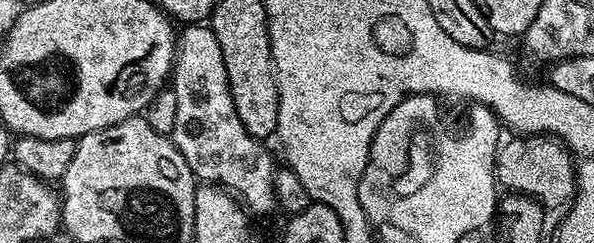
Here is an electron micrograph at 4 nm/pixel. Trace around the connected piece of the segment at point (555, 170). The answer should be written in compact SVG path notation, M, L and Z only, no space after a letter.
M515 135L512 138L512 141L504 140L495 152L495 180L502 188L504 185L504 190L535 200L546 213L546 224L554 227L575 201L573 154L559 138L550 135Z

